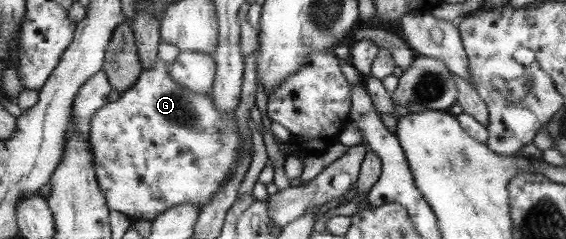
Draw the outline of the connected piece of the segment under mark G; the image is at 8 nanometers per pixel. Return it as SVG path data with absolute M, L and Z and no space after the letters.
M159 62L142 72L138 81L123 92L117 102L110 101L93 119L91 141L100 185L112 210L131 220L155 220L163 211L179 203L191 203L201 210L228 179L240 155L241 133L234 114L220 114L209 93L195 94L183 88L169 76L168 70L169 66Z

